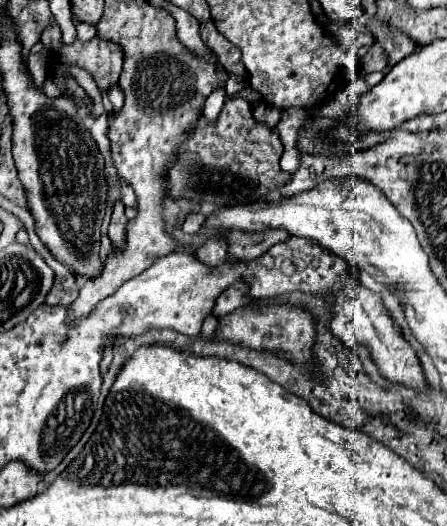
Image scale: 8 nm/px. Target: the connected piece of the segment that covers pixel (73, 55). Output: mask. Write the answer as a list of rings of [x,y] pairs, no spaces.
[[[94,37],[88,43],[76,39],[72,45],[64,45],[62,53],[52,55],[52,61],[58,63],[58,69],[62,73],[68,73],[68,63],[80,65],[96,79],[98,87],[104,91],[108,89],[108,85],[118,81],[122,69],[120,47],[100,37]]]

